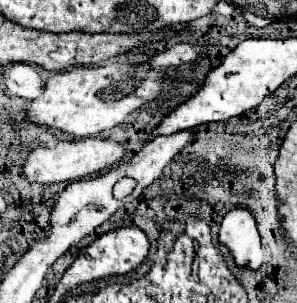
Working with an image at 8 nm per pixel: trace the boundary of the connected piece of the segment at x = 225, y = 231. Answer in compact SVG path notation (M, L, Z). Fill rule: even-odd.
M233 208L225 214L219 230L219 242L229 248L237 268L259 270L263 264L263 250L255 218L245 208Z

